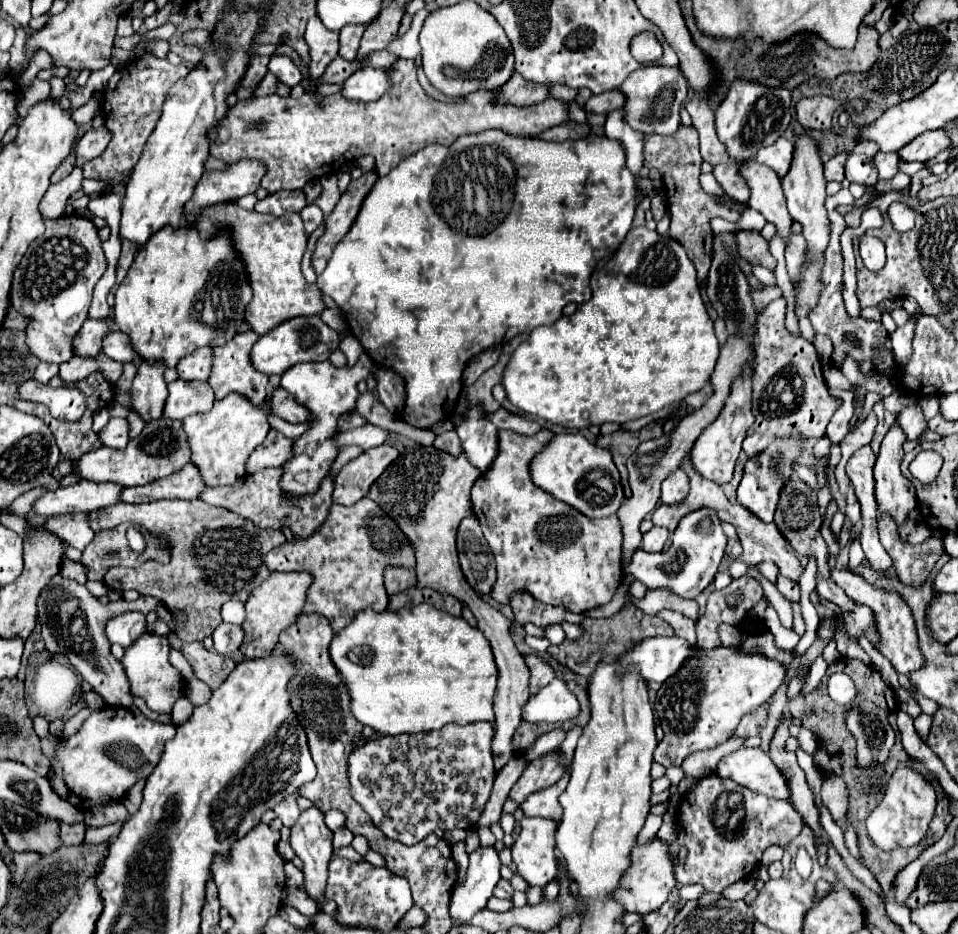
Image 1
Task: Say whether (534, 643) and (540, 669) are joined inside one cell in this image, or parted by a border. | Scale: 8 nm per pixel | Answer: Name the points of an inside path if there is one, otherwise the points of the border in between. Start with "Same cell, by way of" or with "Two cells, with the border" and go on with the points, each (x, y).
Two cells, with the border (529, 652), (537, 653), (538, 655), (547, 657)

